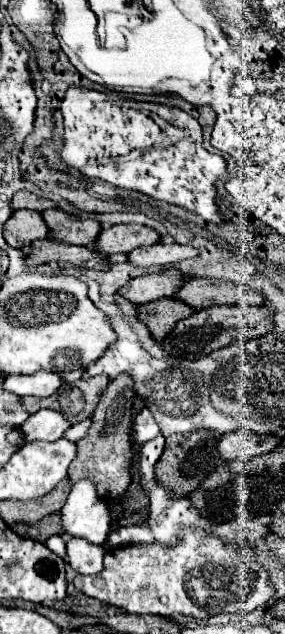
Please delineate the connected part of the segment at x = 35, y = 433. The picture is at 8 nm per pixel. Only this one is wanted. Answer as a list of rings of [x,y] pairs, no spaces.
[[[38,410],[28,418],[28,422],[22,424],[22,430],[26,434],[26,440],[46,440],[46,442],[56,442],[58,438],[64,436],[64,432],[72,424],[56,410]]]

